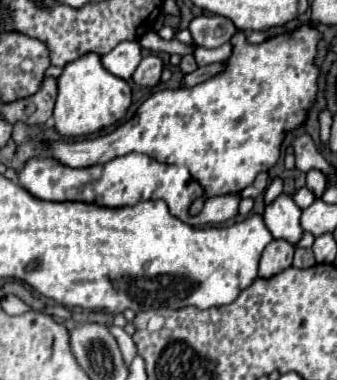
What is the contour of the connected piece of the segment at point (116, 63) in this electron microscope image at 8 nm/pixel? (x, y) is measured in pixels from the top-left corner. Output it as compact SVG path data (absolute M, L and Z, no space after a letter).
M123 41L109 55L103 55L105 69L121 79L129 79L139 63L141 63L139 41Z

